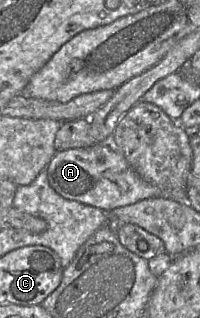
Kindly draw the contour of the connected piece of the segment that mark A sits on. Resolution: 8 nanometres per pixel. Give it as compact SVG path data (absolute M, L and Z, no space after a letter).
M111 136L91 147L56 152L45 167L50 186L62 197L105 212L148 198L170 198L170 193L145 181L128 164Z

